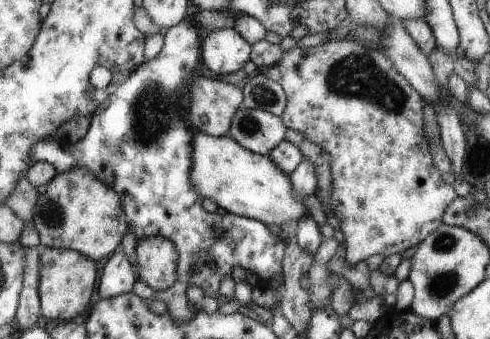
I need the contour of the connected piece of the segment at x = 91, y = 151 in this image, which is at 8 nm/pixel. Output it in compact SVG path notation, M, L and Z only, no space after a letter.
M186 17L179 23L166 29L163 35L163 45L158 54L150 60L145 60L134 73L120 84L103 105L91 117L91 124L86 136L73 145L63 145L54 135L46 137L36 143L31 150L29 162L38 161L54 163L60 173L84 167L95 174L106 186L110 186L119 195L121 206L129 218L132 232L137 240L142 237L162 235L175 243L178 250L178 266L175 281L161 291L154 291L152 298L164 302L166 313L177 323L187 321L198 310L186 300L185 290L188 285L200 287L204 297L216 297L218 283L234 266L240 266L245 271L252 271L260 278L261 285L267 284L270 278L283 280L282 257L284 254L284 241L270 233L264 223L254 219L239 217L233 213L219 216L216 213L207 213L202 210L201 198L195 193L191 184L190 172L192 160L190 154L190 134L186 130L185 112L189 102L186 98L191 82L194 80L192 70L198 62L198 48L200 48L200 29L193 18Z

